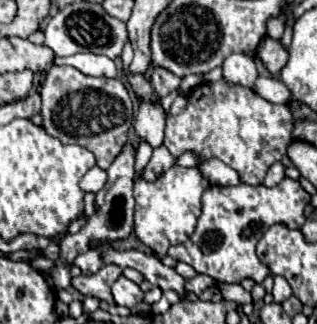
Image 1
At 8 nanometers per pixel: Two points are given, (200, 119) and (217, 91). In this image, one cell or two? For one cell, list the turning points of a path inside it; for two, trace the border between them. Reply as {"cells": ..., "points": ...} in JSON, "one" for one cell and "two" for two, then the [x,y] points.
{"cells":"one","points":[[210,105]]}

